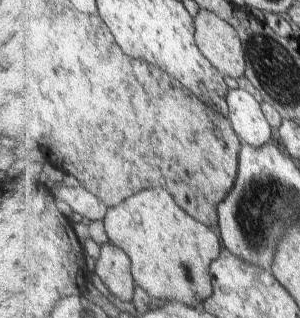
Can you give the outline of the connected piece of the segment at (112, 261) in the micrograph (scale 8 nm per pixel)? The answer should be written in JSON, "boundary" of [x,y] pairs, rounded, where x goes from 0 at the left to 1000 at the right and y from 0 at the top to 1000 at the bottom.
{"boundary":[[[380,764],[340,767],[313,855],[370,925],[407,950],[440,950],[457,893],[443,865],[443,821],[417,786]]]}

